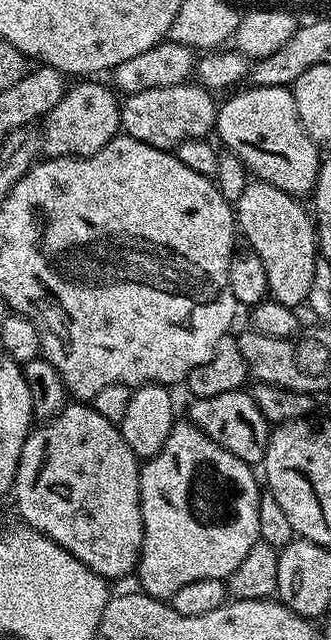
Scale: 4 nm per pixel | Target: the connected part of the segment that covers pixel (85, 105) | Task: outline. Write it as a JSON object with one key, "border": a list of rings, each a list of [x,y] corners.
{"border":[[[80,80],[76,87],[65,89],[62,100],[42,122],[42,150],[50,158],[89,158],[111,138],[121,133],[120,102],[116,94],[100,80]]]}

